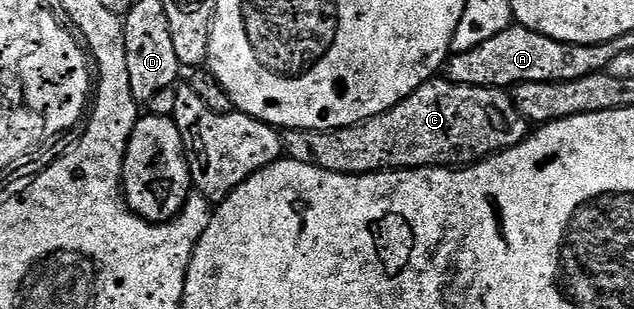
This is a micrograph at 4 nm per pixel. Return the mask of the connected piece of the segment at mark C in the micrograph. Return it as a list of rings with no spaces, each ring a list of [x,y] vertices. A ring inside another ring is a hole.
[[[435,78],[433,80],[427,80],[425,84],[421,84],[415,92],[408,94],[408,98],[404,98],[396,106],[392,106],[372,118],[364,118],[352,126],[333,128],[327,132],[312,130],[311,128],[292,128],[283,131],[281,138],[285,155],[291,160],[304,162],[308,166],[316,166],[317,168],[323,168],[336,174],[362,176],[365,172],[393,172],[400,168],[458,168],[459,166],[469,166],[486,159],[487,156],[494,156],[497,152],[503,152],[509,148],[516,147],[521,140],[526,139],[527,135],[528,121],[524,118],[524,114],[520,114],[520,110],[516,110],[513,95],[509,91],[500,88],[477,88],[476,86],[468,86],[467,84],[454,84],[451,80],[445,78]]]

